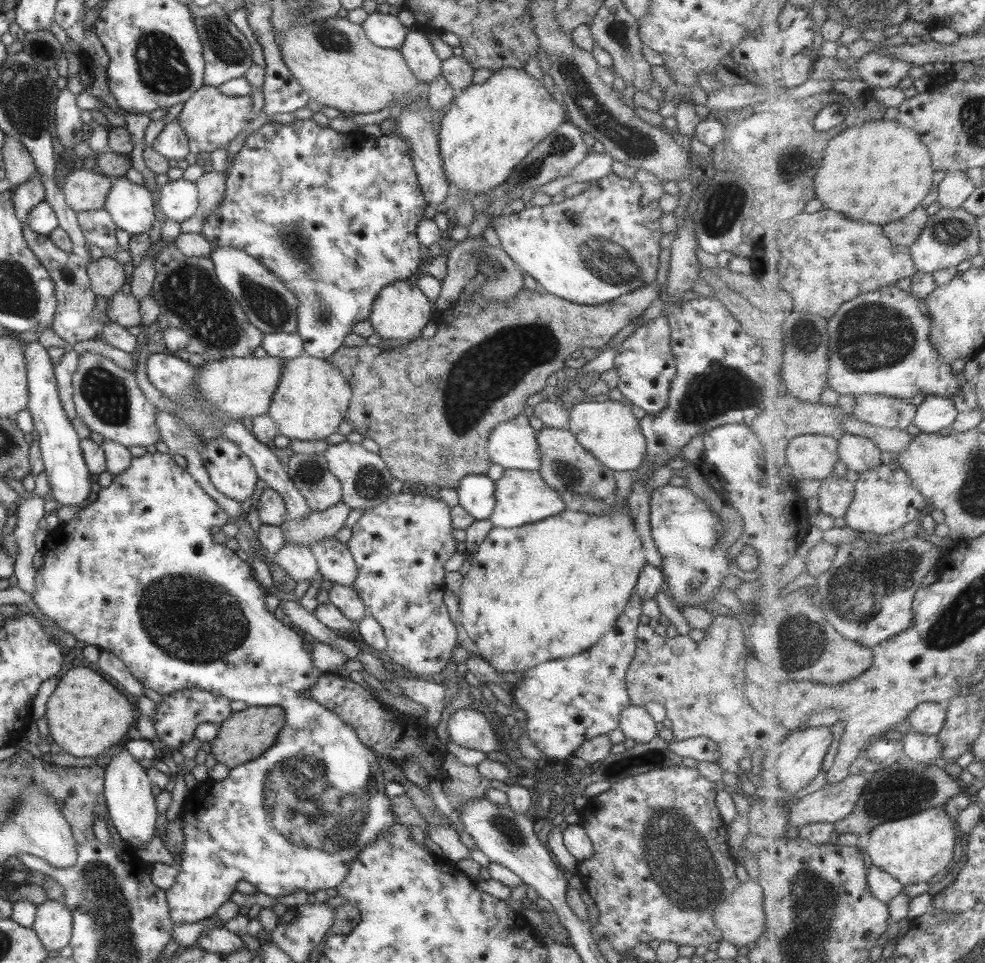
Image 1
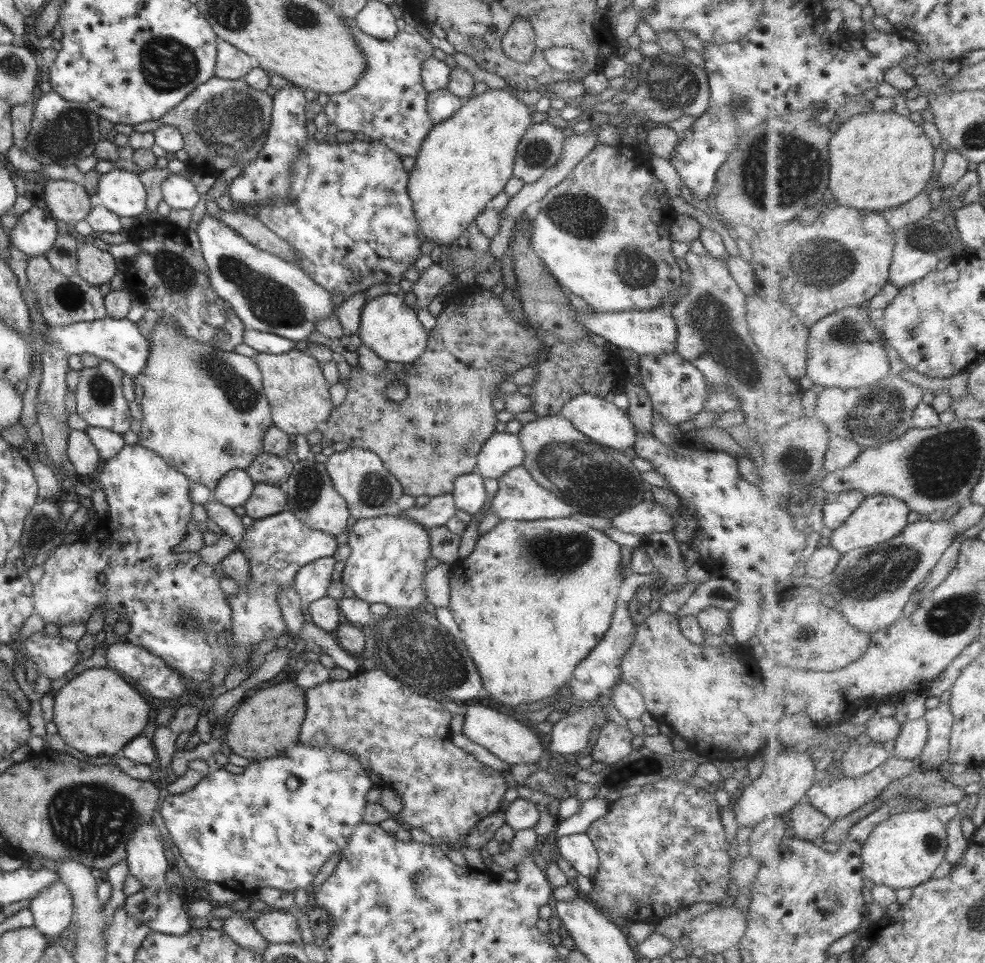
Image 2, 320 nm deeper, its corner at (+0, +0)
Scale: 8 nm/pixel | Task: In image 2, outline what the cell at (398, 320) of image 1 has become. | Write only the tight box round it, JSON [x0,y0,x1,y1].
[356,293,428,364]

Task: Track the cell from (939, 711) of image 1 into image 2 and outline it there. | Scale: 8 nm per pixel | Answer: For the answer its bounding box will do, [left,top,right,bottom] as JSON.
[895,718,929,762]

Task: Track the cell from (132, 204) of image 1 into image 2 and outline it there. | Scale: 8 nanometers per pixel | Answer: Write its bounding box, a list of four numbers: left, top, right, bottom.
[94,169,146,218]

